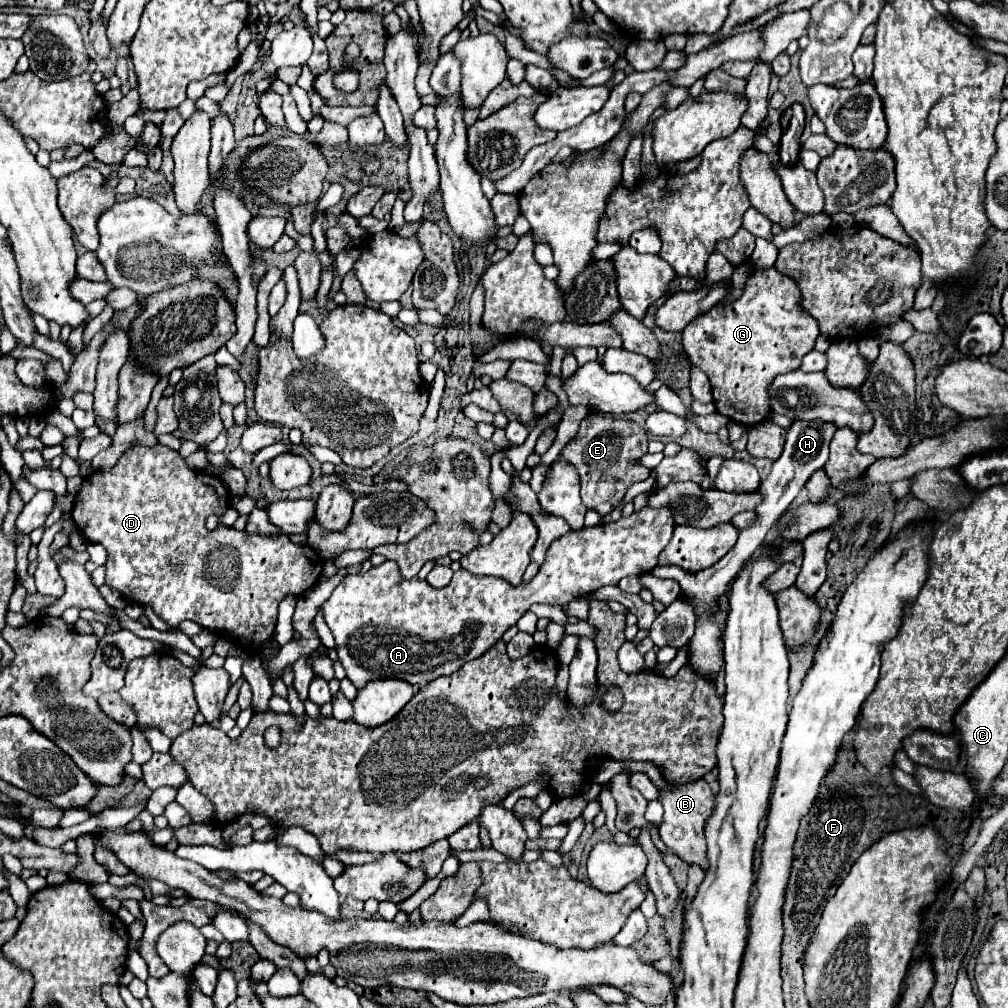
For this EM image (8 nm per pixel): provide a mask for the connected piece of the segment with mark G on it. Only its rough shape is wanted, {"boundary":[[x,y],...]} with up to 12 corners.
{"boundary":[[755,268],[741,296],[683,330],[717,412],[771,412],[773,376],[799,368],[819,328],[797,282]]}

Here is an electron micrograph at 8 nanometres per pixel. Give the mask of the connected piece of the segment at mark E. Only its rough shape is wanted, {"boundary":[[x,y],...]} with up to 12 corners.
{"boundary":[[599,412],[561,458],[581,476],[587,508],[607,516],[631,484],[647,432]]}

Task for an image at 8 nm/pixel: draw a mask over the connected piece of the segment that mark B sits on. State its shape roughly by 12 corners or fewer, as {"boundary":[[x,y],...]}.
{"boundary":[[699,778],[659,790],[665,846],[707,866],[703,826],[715,794]]}

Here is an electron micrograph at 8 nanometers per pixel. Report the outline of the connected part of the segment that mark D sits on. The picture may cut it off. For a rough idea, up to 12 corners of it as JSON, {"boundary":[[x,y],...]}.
{"boundary":[[167,446],[83,480],[105,584],[259,650],[323,560],[207,530],[215,474]]}

